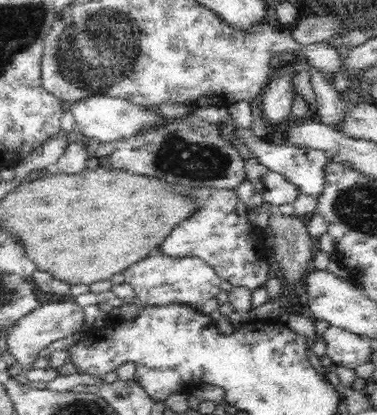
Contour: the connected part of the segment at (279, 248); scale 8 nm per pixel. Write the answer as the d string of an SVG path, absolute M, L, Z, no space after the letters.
M277 210L272 211L268 219L268 227L275 230L274 256L277 267L285 282L281 295L275 299L267 300L257 309L249 311L251 321L274 321L277 322L279 315L283 313L307 314L308 305L305 296L305 277L311 269L313 259L313 237L307 231L307 224L297 215L284 215Z

